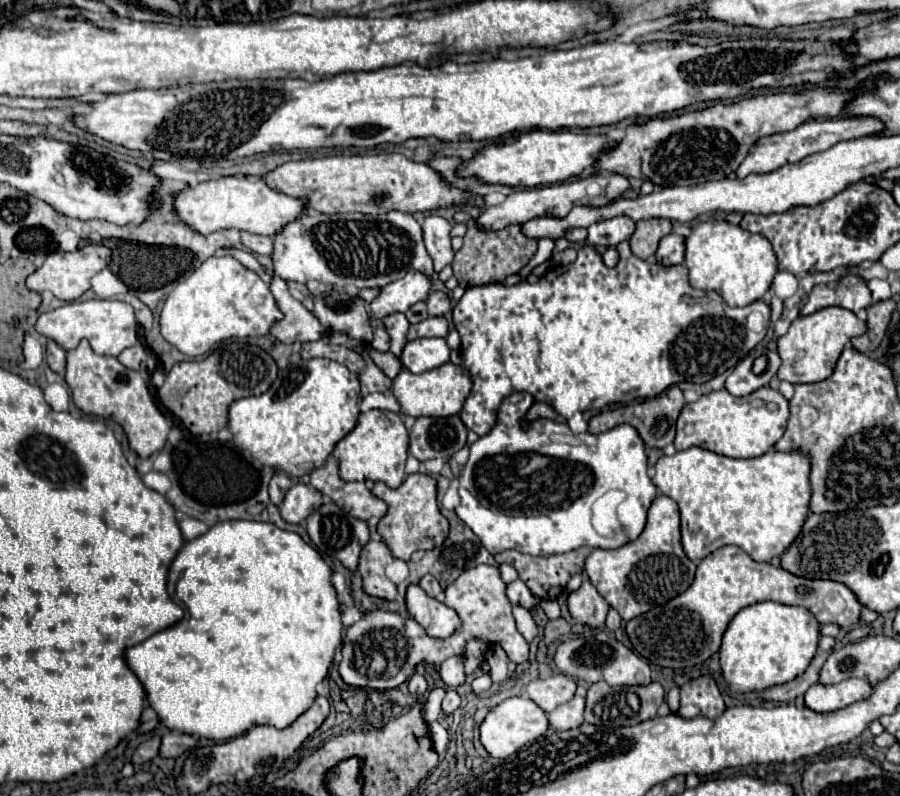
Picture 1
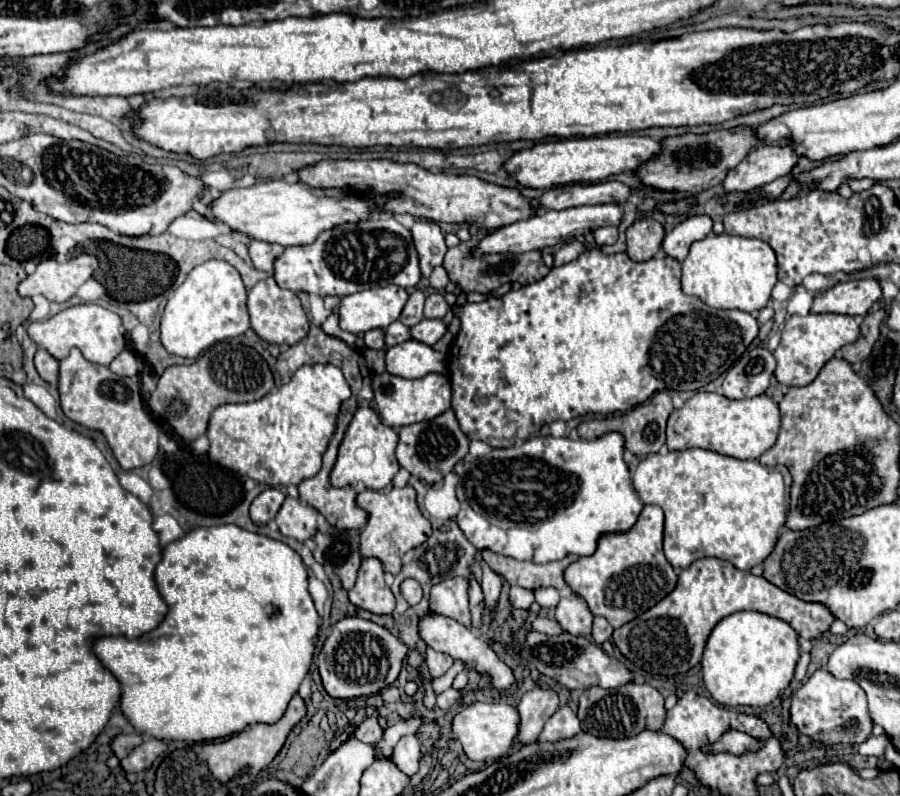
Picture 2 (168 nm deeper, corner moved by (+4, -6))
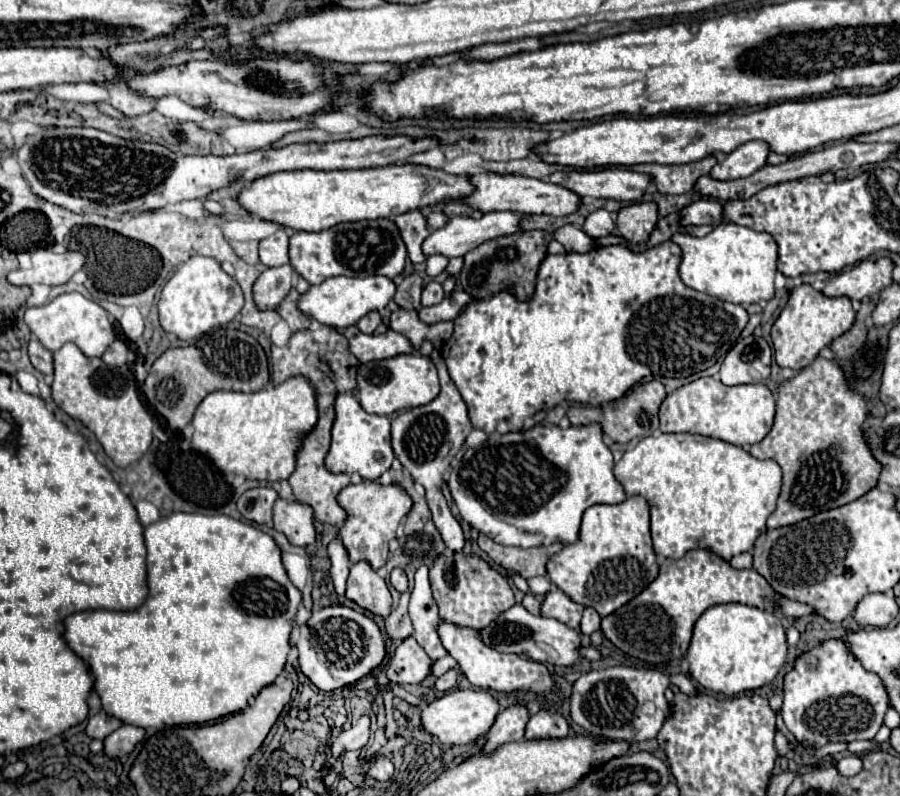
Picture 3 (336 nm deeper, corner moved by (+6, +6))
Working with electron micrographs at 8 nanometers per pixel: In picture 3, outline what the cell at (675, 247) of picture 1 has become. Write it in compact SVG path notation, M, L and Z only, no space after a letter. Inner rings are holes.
M699 199L687 205L685 209L681 209L681 215L683 215L681 225L713 225L715 227L717 223L725 221L723 205L713 199Z

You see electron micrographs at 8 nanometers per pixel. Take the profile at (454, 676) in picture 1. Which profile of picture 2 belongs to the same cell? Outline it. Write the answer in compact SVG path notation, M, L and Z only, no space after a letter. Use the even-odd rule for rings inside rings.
M427 649L427 659L425 659L431 677L441 677L445 675L445 671L453 665L453 659L445 653L437 653L433 649Z

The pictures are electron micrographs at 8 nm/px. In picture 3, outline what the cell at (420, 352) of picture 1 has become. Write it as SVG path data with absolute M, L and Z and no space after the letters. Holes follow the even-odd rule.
M355 325L345 329L345 339L349 351L359 359L359 363L389 359L401 353L413 353L411 343L397 331L387 329L383 335L363 335Z

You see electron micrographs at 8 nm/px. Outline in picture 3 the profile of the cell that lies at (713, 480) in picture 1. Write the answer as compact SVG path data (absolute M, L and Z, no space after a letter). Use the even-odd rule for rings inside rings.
M659 433L659 435L649 435L649 437L639 439L615 463L613 473L615 473L615 479L623 485L623 489L625 489L627 495L641 495L643 499L647 499L649 513L651 513L651 539L653 539L653 549L655 549L657 555L671 557L671 559L681 559L689 549L709 549L709 551L717 553L721 559L725 559L725 561L729 561L733 555L751 551L755 539L765 529L767 517L775 509L775 503L777 503L777 497L779 497L779 489L781 489L781 467L775 461L771 461L771 459L759 461L759 459L751 457L747 451L743 451L737 445L731 445L731 443L725 443L725 441L719 441L719 439L711 439L711 437L703 437L703 435L691 435L691 433Z

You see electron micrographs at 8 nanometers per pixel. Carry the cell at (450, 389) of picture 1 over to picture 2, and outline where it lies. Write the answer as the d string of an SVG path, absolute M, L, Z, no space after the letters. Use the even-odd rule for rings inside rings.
M379 373L373 377L373 393L379 417L389 427L405 427L417 421L429 421L451 409L451 383L449 377L441 373L429 373L421 379L403 379L391 373Z

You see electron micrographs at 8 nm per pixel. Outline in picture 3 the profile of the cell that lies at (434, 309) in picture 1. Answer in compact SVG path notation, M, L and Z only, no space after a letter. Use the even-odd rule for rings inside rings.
M431 281L431 283L427 283L427 285L423 287L421 305L423 305L423 307L429 307L429 305L437 305L437 303L441 303L441 301L443 301L443 297L445 297L445 293L443 293L443 287L441 287L439 283Z

